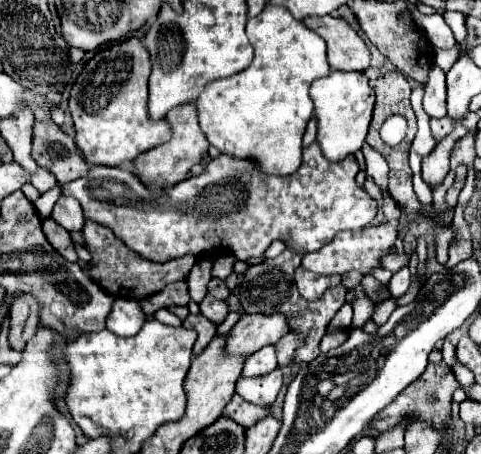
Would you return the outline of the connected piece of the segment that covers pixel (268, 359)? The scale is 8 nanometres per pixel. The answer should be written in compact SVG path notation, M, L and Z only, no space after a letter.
M267 345L263 349L259 349L255 355L251 355L245 361L245 367L241 371L241 377L259 377L259 375L267 375L269 371L273 371L277 367L277 359L275 359L275 347Z

